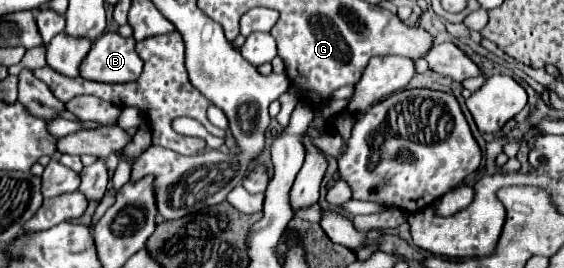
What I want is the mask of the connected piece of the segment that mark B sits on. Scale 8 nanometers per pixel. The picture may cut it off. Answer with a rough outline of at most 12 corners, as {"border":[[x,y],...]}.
{"border":[[102,33],[80,63],[80,77],[136,81],[142,59],[134,37]]}

